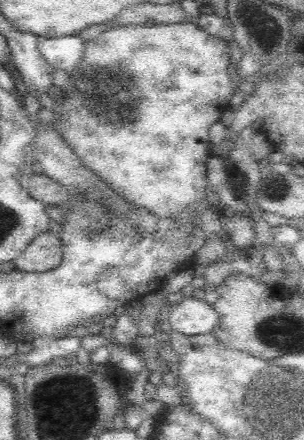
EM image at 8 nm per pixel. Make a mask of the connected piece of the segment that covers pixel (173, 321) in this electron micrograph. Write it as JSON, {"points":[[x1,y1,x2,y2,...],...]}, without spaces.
{"points":[[190,296,180,304,172,306,168,314,168,330,180,332,186,338,196,334,210,334,212,328,220,322,218,314,214,312,214,306,208,306,204,300,196,300]]}

